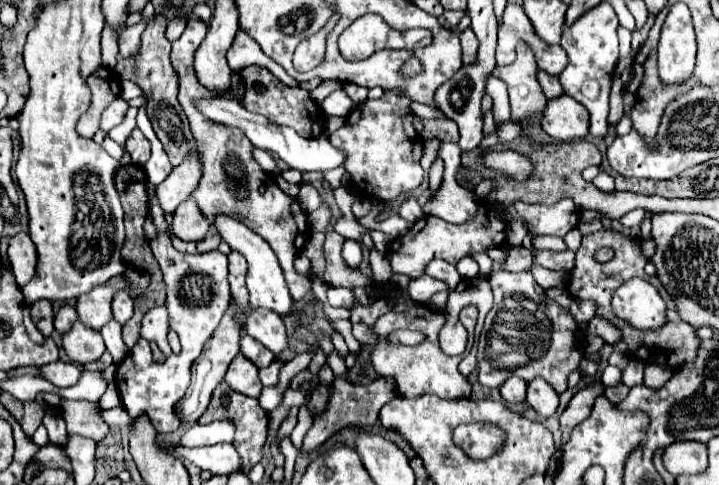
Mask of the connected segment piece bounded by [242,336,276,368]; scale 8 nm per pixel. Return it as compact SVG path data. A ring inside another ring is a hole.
M244 336L242 338L242 354L246 358L250 358L258 368L264 368L264 366L270 366L274 362L274 352L270 352L264 344L256 342L254 338L250 336Z

